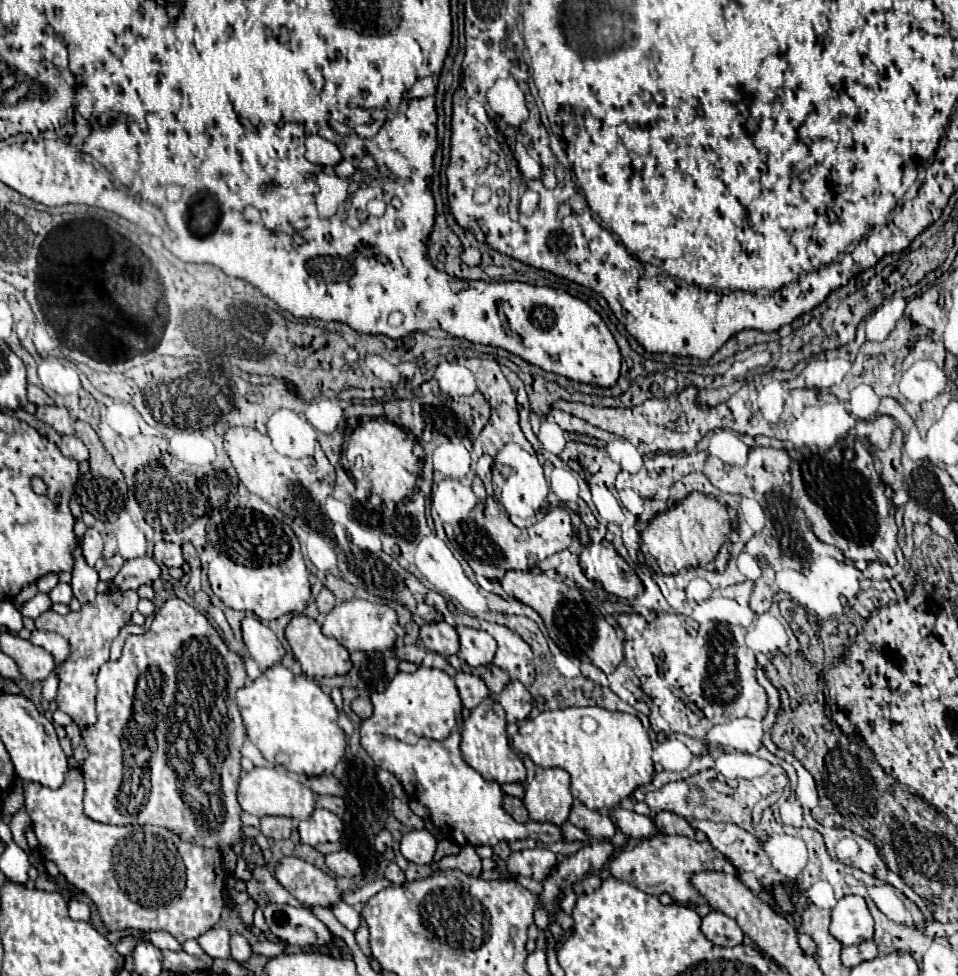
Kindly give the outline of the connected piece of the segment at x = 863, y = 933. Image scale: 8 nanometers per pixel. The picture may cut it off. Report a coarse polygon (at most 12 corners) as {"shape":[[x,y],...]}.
{"shape":[[861,896],[833,908],[831,934],[843,944],[873,938],[873,918]]}

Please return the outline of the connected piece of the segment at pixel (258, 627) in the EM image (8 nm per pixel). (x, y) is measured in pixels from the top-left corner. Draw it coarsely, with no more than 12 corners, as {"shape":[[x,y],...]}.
{"shape":[[247,616],[241,624],[249,656],[265,672],[285,648],[271,628]]}

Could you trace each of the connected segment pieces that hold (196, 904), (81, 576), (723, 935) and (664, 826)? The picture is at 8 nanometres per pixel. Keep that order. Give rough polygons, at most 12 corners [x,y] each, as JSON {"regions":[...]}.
{"regions":[[[83,776],[27,786],[47,860],[105,926],[195,958],[223,910],[221,852],[99,824]],[[83,556],[73,566],[73,596],[93,602],[97,596],[97,570]],[[717,910],[703,918],[701,932],[717,946],[743,942],[739,924]],[[659,812],[655,824],[663,834],[695,838],[691,824],[675,812]]]}

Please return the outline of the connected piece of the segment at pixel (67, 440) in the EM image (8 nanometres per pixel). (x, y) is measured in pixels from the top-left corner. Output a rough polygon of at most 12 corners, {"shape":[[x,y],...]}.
{"shape":[[63,436],[61,452],[77,462],[89,460],[89,450],[77,436]]}

